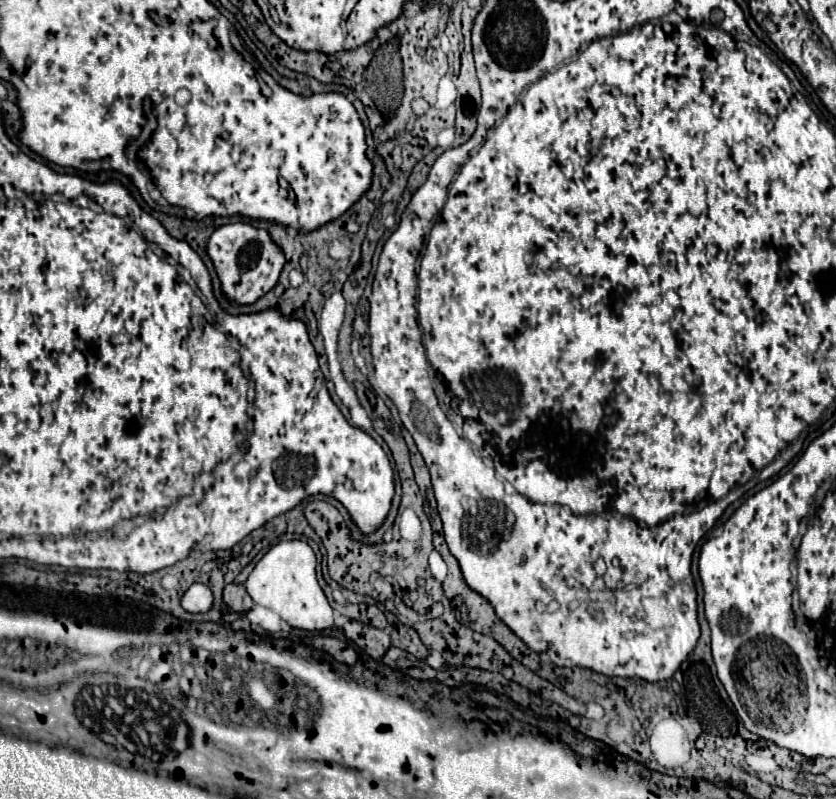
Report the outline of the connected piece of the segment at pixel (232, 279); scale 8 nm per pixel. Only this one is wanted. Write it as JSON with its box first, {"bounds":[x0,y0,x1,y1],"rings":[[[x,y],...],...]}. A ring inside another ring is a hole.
{"bounds":[207,221,285,303],"rings":[[[243,221],[217,227],[209,239],[207,253],[221,279],[223,293],[236,303],[253,303],[263,297],[269,289],[275,287],[285,265],[285,255],[273,243],[271,235],[265,229]]]}

